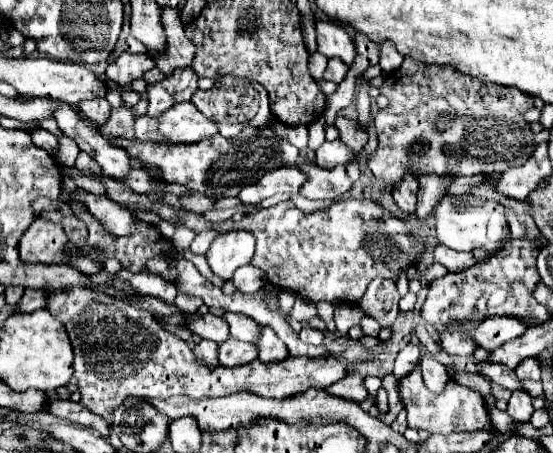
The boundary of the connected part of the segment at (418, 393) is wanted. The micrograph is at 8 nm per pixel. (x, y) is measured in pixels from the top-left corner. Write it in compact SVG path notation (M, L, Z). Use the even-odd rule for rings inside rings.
M412 370L406 378L400 380L400 396L404 402L404 408L408 412L408 428L436 432L436 434L452 434L452 432L472 432L472 430L492 430L488 408L484 398L462 386L455 381L446 385L450 388L450 394L434 394L424 386L420 370Z

